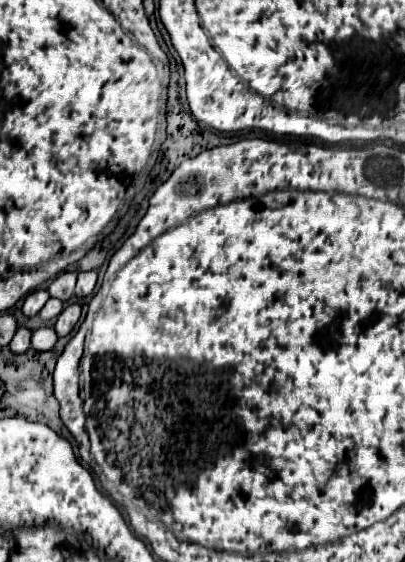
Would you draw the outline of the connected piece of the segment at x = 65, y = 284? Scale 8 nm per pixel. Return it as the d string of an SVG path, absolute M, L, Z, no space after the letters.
M63 272L63 274L59 274L59 276L51 282L51 286L49 286L49 294L51 294L53 298L59 298L59 300L67 302L67 300L73 296L75 278L77 278L75 272Z

